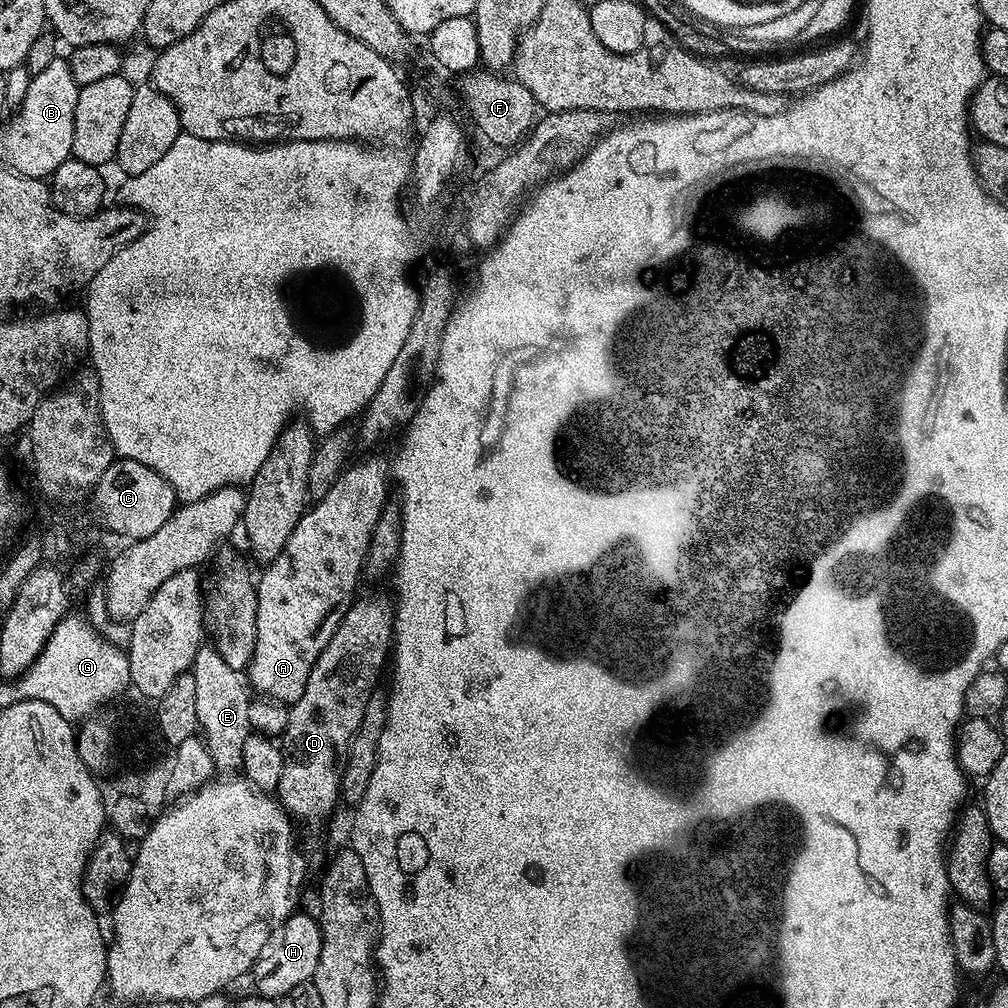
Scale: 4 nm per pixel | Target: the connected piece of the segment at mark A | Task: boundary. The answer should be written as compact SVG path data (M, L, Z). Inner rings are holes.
M387 459L368 460L353 468L345 467L328 493L315 501L301 516L278 558L274 558L263 569L264 573L258 576L255 581L258 634L252 660L246 669L247 683L255 691L257 688L260 694L287 706L302 698L302 690L306 690L306 678L310 678L310 670L314 662L318 662L318 654L322 654L322 650L326 650L326 642L334 638L334 630L338 630L346 610L357 595L356 579L361 579L374 526L383 513L384 504L390 499L388 484L390 464Z

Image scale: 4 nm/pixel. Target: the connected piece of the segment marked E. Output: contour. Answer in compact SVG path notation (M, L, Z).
M201 646L192 662L190 673L195 683L195 701L197 702L197 722L202 739L208 745L213 762L217 769L236 770L245 763L242 758L242 746L246 738L253 735L249 711L252 704L249 685L245 677L235 672L222 658L214 646Z

